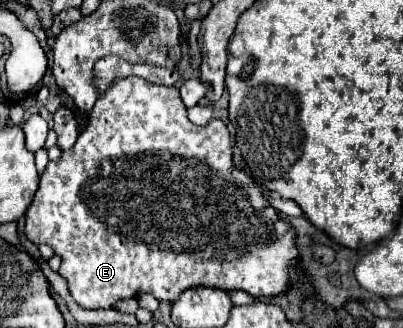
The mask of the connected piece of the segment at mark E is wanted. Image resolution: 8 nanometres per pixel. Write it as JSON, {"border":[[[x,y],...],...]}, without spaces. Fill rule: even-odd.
{"border":[[[128,76],[118,78],[94,104],[88,124],[70,150],[64,150],[58,160],[50,160],[40,176],[40,188],[26,210],[26,238],[36,246],[48,244],[54,254],[62,258],[58,274],[66,280],[72,298],[84,308],[114,308],[118,300],[140,296],[144,292],[154,294],[158,300],[176,300],[184,290],[194,286],[216,286],[222,290],[244,290],[254,298],[276,296],[288,288],[288,262],[298,258],[294,246],[294,232],[280,220],[274,208],[262,196],[260,186],[232,162],[232,138],[222,120],[212,118],[206,126],[196,126],[186,116],[186,106],[176,86],[156,86],[142,78]]]}

